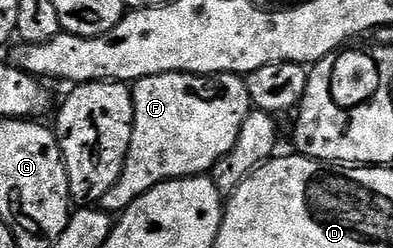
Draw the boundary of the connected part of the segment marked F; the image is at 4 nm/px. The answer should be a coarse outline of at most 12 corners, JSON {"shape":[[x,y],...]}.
{"shape":[[241,75],[135,80],[133,137],[98,206],[207,175],[253,109]]}

